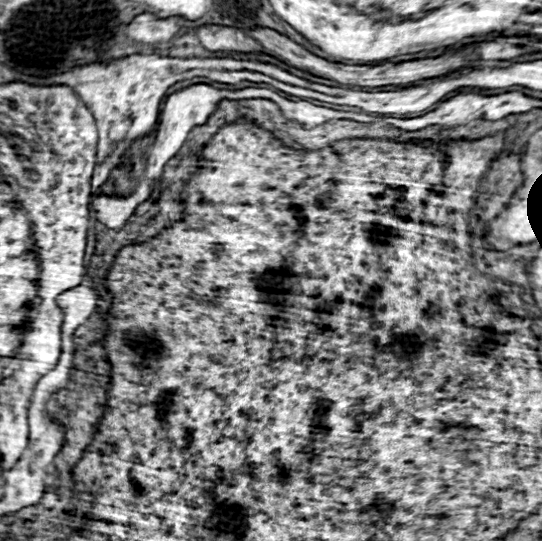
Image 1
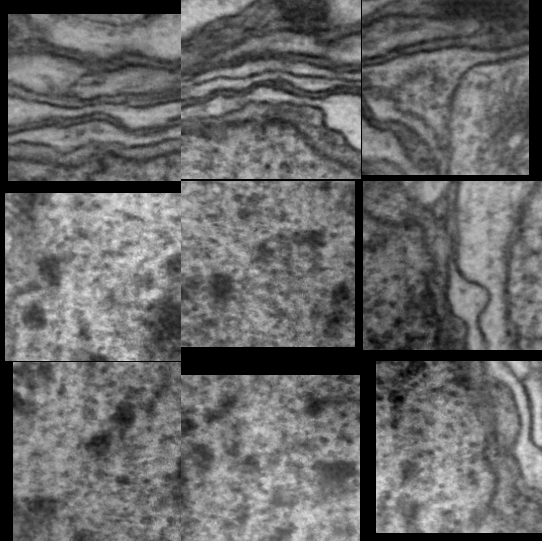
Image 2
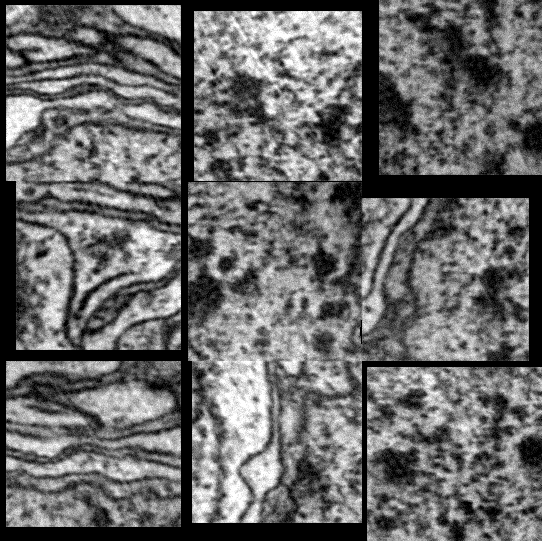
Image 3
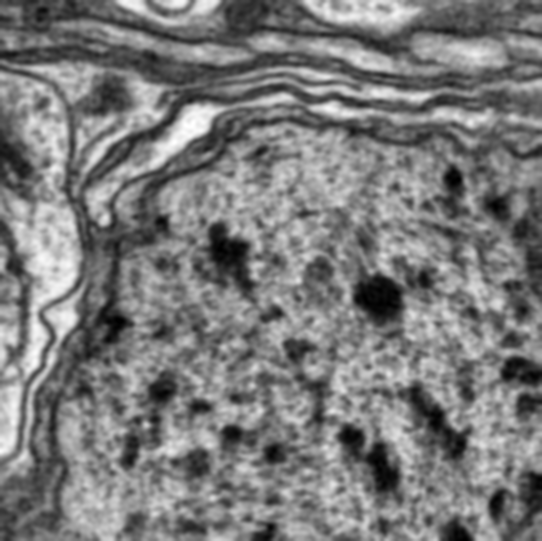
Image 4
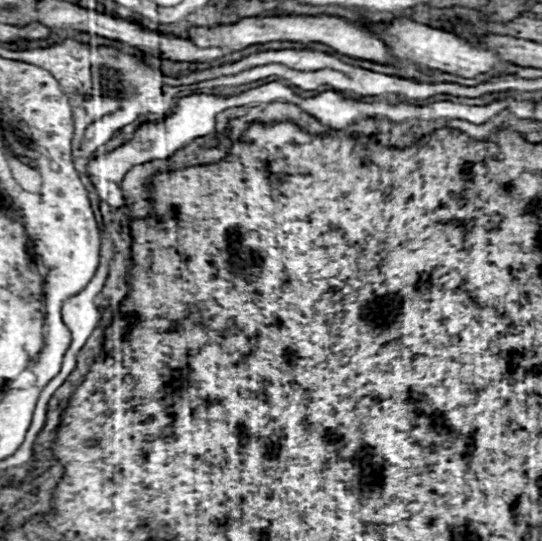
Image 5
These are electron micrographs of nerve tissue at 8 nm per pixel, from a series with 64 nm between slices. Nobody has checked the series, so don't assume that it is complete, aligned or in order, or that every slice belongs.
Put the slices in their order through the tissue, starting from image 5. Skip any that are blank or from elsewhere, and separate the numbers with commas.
5, 4, 3, 2, 1

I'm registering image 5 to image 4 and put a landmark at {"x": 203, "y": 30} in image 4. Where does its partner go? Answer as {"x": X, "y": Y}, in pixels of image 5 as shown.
{"x": 192, "y": 26}

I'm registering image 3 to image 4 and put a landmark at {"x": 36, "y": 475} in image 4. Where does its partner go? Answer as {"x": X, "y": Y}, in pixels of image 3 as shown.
{"x": 380, "y": 317}

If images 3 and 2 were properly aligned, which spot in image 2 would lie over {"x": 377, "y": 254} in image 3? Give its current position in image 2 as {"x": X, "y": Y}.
{"x": 531, "y": 401}

